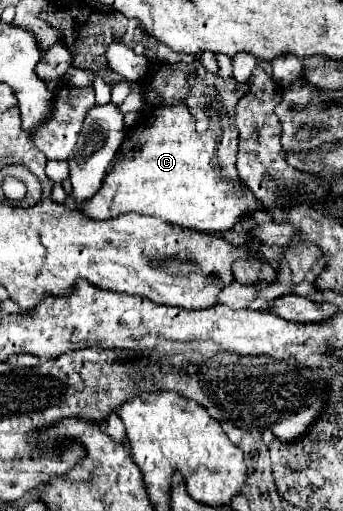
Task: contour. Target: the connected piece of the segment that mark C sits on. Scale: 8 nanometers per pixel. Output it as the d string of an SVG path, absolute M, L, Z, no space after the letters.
M185 102L175 104L175 106L155 108L155 122L149 122L145 126L135 126L133 130L129 130L125 138L129 146L125 148L125 152L119 152L121 158L111 164L97 194L93 194L89 200L79 204L81 212L93 220L105 220L105 218L113 218L125 212L135 212L135 214L155 216L173 226L183 226L197 232L213 232L213 230L223 232L223 230L233 228L233 224L241 216L261 210L261 204L255 200L249 188L245 188L243 184L231 186L221 176L221 170L217 164L217 150L215 150L219 138L221 138L221 116L215 110L209 112L209 130L205 130L205 134L197 134L195 116L191 114Z

